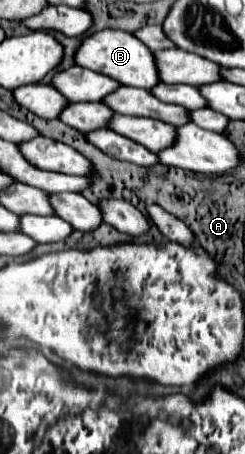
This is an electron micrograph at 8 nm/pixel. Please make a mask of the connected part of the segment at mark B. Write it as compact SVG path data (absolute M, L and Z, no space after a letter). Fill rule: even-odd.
M102 30L102 32L94 32L92 36L88 36L76 52L76 64L90 68L94 72L106 74L122 82L124 86L152 90L156 84L160 84L158 64L156 64L152 50L144 42L140 42L134 34L124 32L124 30Z

